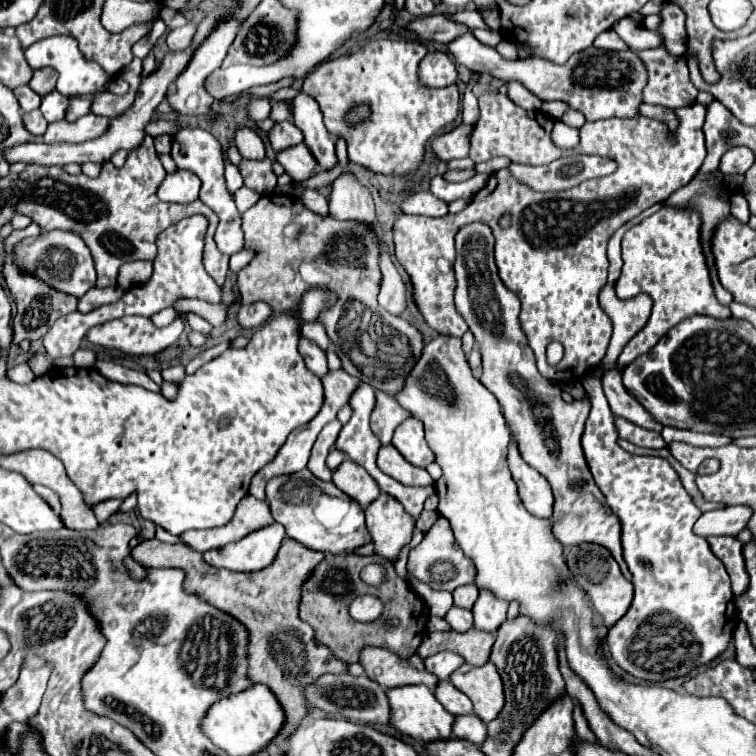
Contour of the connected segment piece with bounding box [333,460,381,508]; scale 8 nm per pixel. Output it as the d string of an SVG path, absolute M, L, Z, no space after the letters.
M345 460L335 472L333 472L333 484L345 492L349 498L361 504L361 508L367 508L373 500L379 498L379 486L375 480L361 470L361 466L355 466L355 462Z

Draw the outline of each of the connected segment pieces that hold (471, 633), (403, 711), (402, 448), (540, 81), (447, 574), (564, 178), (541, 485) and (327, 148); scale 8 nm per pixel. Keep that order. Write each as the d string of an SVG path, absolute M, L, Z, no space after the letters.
M467 630L467 632L429 632L423 636L417 656L427 658L435 652L449 650L465 658L467 664L471 666L483 666L489 660L491 646L495 642L495 634L487 634L481 630Z
M397 686L397 688L385 690L385 694L389 698L389 708L391 708L389 724L397 728L401 734L419 738L423 742L451 736L451 724L455 718L437 702L437 698L427 686Z
M413 416L397 426L393 436L393 446L407 462L415 466L429 466L431 462L435 462L435 454L427 446L427 440L423 434L423 422L419 422Z
M463 34L455 40L451 40L447 44L449 54L457 60L457 64L469 68L469 70L477 70L477 72L487 72L491 76L497 76L501 80L519 80L529 92L533 92L535 96L539 96L543 102L551 102L551 100L565 100L569 102L571 108L579 110L585 114L587 122L595 122L595 120L603 120L603 118L631 118L637 114L637 106L641 104L641 90L647 82L647 72L643 62L633 54L633 52L603 52L599 48L587 48L579 54L573 54L565 64L553 64L553 62L545 62L543 58L525 58L525 60L505 60L499 56L499 52L491 46L481 44L473 34Z
M439 516L437 522L425 532L421 544L409 552L407 570L413 578L417 578L423 584L429 584L433 590L447 590L447 592L453 592L457 586L471 584L477 574L471 558L467 558L461 552L461 548L455 544L451 526L449 526L447 518L443 518L443 516Z
M565 156L551 164L529 164L545 166L523 166L523 164L509 164L507 170L511 176L537 192L555 192L555 190L569 190L589 178L599 178L611 174L617 166L609 158L601 156Z
M515 442L509 444L509 470L513 474L513 480L517 482L519 496L525 508L537 518L551 518L551 510L553 510L551 486L537 470L527 466L519 458L519 450L515 450Z
M305 92L293 100L293 116L295 126L303 132L305 144L317 160L319 170L331 170L337 166L337 156L333 152L333 136L327 132L323 124L323 116L315 98Z

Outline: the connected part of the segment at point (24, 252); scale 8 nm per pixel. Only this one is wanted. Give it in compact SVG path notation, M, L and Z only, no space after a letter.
M51 230L51 232L41 232L39 236L25 238L15 246L15 264L23 274L31 274L37 280L43 280L51 288L71 294L75 298L83 296L87 290L95 286L95 268L93 268L93 258L91 252L87 250L85 242L65 230Z

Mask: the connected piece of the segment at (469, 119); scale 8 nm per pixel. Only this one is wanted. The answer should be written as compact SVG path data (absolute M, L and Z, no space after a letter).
M473 73L470 82L462 95L462 120L464 124L473 125L479 117L478 99L472 89L479 79L479 73Z

